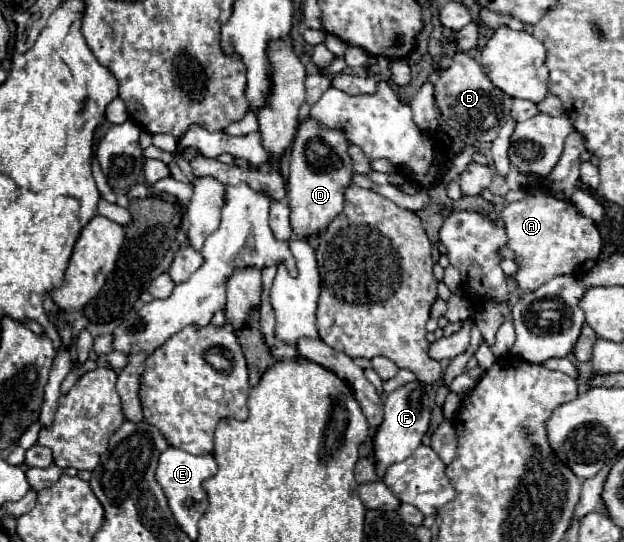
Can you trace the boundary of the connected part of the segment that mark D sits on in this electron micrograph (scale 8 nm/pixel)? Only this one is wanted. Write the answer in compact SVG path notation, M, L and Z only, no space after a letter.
M307 116L291 144L291 164L287 180L287 200L291 208L291 226L295 236L307 238L323 228L343 210L343 194L353 178L349 140L343 128L327 128Z

